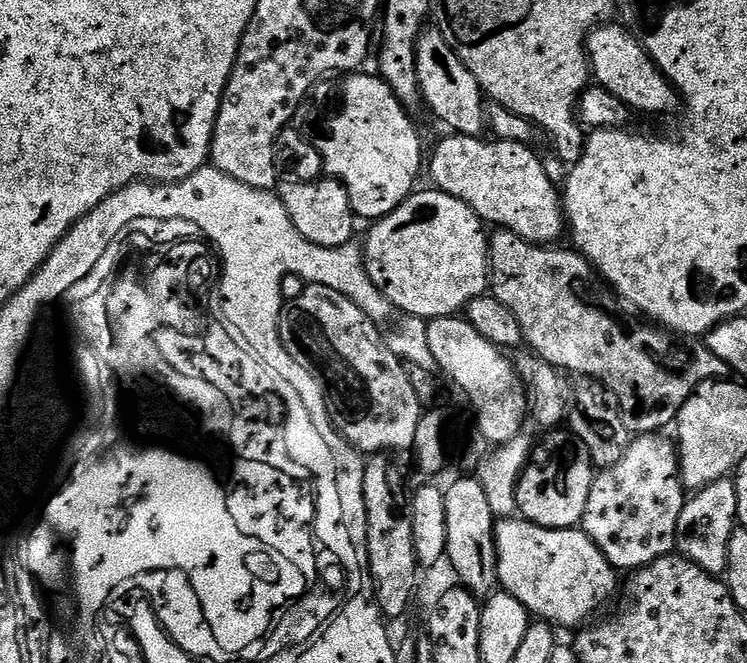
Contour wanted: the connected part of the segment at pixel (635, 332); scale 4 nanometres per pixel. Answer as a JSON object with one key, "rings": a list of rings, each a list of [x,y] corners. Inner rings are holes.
{"rings":[[[507,230],[493,231],[490,236],[491,291],[514,310],[527,347],[532,347],[529,349],[537,357],[557,370],[568,374],[577,372],[577,377],[596,380],[607,390],[620,412],[622,426],[626,426],[630,434],[656,434],[667,424],[668,427],[675,425],[682,406],[703,380],[722,380],[729,375],[726,362],[710,351],[703,339],[681,336],[640,318],[623,320],[616,316],[617,301],[592,263],[571,247],[560,247],[531,244]]]}

